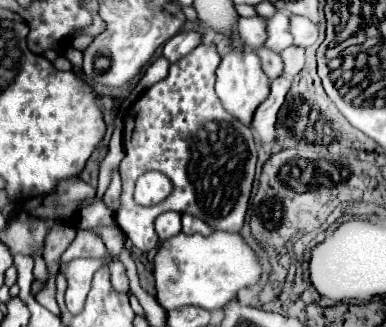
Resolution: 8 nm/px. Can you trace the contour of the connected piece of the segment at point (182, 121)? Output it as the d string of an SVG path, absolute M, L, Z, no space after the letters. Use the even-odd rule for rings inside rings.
M200 44L194 48L188 56L182 60L174 62L170 66L170 74L148 88L128 110L124 116L124 150L126 156L120 164L120 176L122 176L122 196L120 196L120 210L116 212L116 220L120 228L128 234L130 242L142 250L150 252L160 244L158 235L154 232L154 220L162 212L188 212L192 216L202 218L208 222L214 230L226 230L226 232L240 232L248 208L248 198L252 190L252 180L254 180L254 168L256 168L256 144L252 138L252 132L248 126L240 124L234 116L230 116L216 92L214 92L214 82L216 82L216 68L220 64L220 56L216 50L216 44ZM148 170L160 170L174 182L172 194L156 204L156 206L138 206L132 200L134 184L138 176L142 176Z

